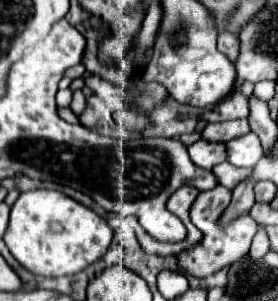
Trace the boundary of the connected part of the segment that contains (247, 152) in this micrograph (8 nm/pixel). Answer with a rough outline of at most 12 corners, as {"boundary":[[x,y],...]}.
{"boundary":[[256,134],[228,142],[228,162],[253,168],[262,158]]}

